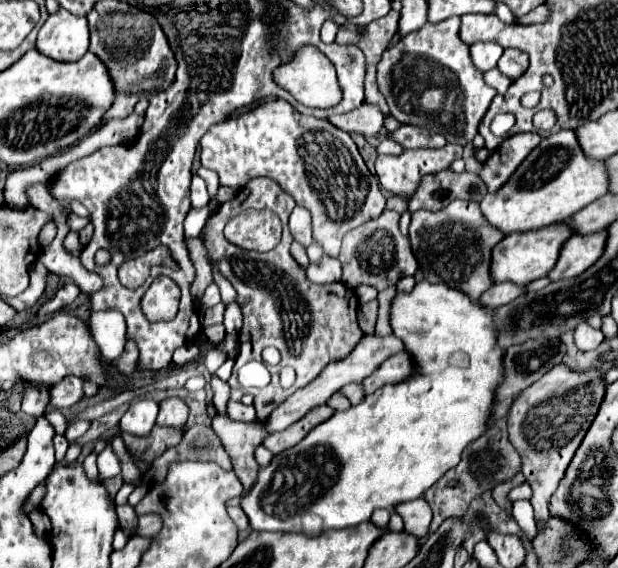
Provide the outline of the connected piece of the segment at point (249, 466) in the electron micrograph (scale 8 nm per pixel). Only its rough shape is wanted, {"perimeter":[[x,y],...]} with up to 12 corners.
{"perimeter":[[217,415],[211,427],[245,491],[257,481],[253,453],[269,433],[257,421]]}

